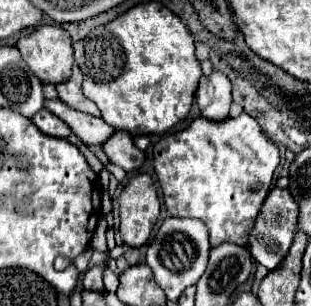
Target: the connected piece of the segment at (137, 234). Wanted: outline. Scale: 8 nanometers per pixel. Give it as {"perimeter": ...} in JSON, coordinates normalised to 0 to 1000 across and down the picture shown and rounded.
{"perimeter":[[[473,565],[434,572],[383,644],[389,742],[383,761],[402,801],[447,814],[473,794],[505,716],[511,716],[505,618]]]}

